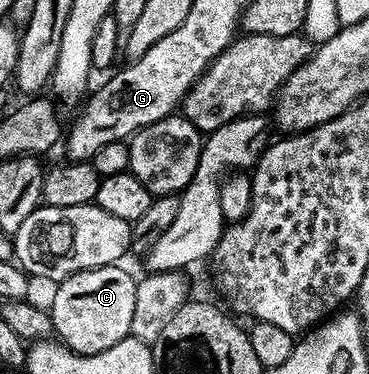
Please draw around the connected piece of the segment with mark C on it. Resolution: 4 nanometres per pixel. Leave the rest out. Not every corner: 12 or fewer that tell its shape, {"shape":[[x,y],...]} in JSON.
{"shape":[[114,264],[58,281],[54,335],[92,356],[131,335],[136,277]]}

